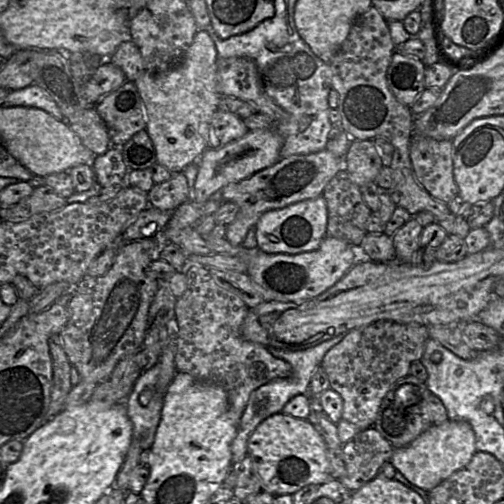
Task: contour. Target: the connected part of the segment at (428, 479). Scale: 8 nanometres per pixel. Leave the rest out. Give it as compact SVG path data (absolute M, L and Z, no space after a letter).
M449 419L439 425L433 424L409 445L394 449L390 461L409 482L430 491L465 467L476 452L475 433L470 423Z

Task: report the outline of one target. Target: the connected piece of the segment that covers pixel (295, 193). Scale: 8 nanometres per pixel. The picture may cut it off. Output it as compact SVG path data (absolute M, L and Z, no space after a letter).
M326 149L312 154L293 155L281 158L274 165L256 172L247 179L225 186L221 190L223 200L239 207L235 220L227 226L225 238L231 245L239 246L245 240L249 229L255 227L264 213L323 195L331 179L344 170L344 160Z

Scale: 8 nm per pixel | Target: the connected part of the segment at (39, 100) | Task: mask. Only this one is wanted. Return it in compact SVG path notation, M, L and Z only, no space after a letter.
M30 85L10 91L1 107L33 107L41 109L60 121L65 117L53 98L41 87Z

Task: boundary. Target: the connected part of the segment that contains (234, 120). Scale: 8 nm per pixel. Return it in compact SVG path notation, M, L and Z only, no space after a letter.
M218 110L213 115L208 129L207 148L223 147L244 137L248 131L249 129L242 118L235 114Z

